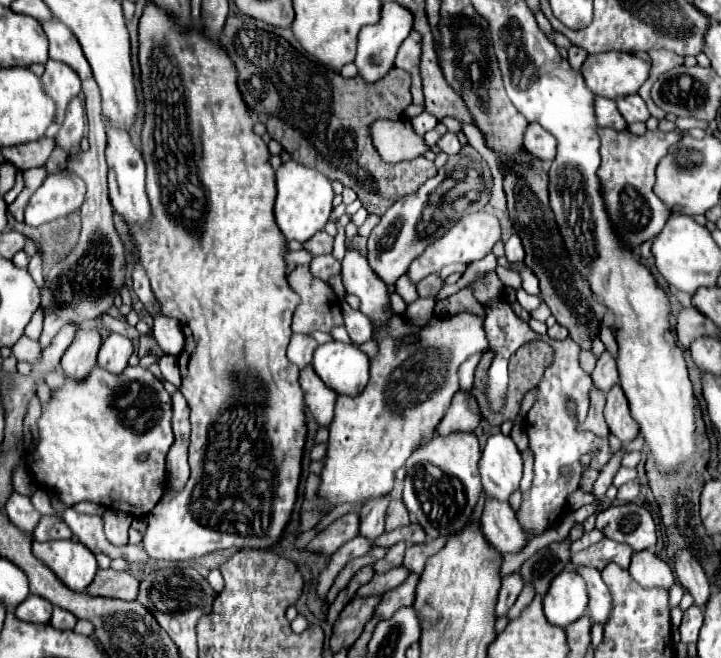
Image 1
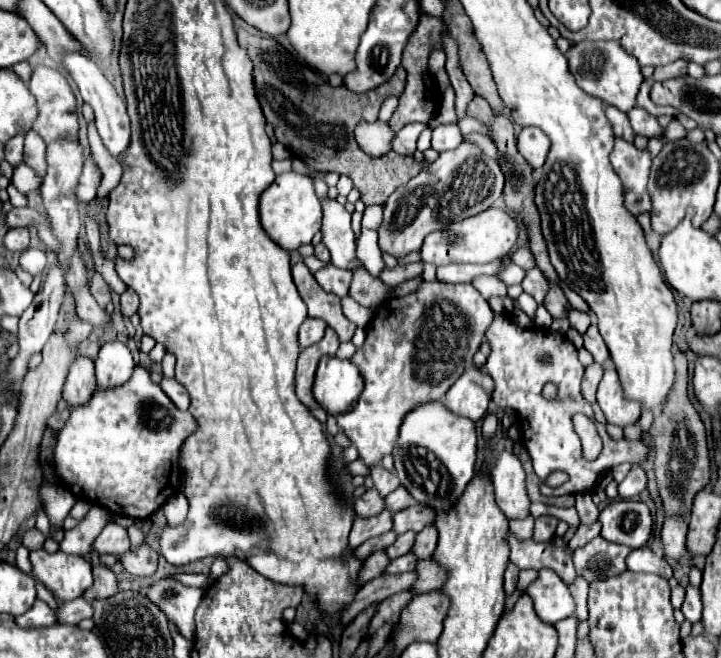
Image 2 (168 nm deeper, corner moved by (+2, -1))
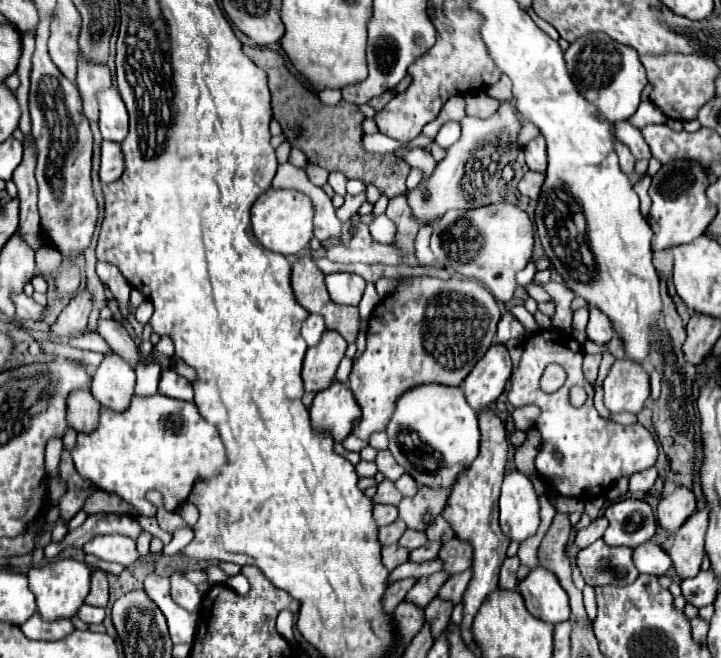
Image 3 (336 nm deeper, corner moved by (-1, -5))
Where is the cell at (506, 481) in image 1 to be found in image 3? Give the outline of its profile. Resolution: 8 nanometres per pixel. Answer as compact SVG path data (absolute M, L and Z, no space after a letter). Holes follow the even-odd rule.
M518 469L508 471L500 493L500 527L512 541L524 541L536 533L540 505L530 479Z

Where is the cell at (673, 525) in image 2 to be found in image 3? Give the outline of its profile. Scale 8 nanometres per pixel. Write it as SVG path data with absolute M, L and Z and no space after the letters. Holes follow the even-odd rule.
M674 487L658 505L658 523L672 537L696 511L696 497L686 487Z

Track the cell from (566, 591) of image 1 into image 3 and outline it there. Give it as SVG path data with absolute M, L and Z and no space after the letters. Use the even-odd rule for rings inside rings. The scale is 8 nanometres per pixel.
M536 567L518 585L518 589L526 601L526 609L536 619L552 625L570 619L568 595L552 571L544 567Z

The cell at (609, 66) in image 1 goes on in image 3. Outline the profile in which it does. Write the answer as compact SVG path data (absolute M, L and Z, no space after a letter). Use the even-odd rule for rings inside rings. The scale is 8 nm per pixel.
M590 33L574 41L564 53L564 59L578 91L600 109L600 115L604 119L616 123L622 119L630 119L636 113L642 89L646 87L648 79L644 65L640 63L640 57L634 49L614 41L606 33Z

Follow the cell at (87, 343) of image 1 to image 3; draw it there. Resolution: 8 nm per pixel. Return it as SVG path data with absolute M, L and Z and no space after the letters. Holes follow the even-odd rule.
M74 389L66 401L68 405L68 425L76 431L90 433L98 425L100 403L94 399L90 389Z

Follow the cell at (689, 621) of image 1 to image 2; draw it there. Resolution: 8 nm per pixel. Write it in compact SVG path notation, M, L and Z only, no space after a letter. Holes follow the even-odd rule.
M689 583L685 587L685 601L683 601L681 611L683 611L687 621L697 623L701 619L701 609L703 609L703 605L701 605L701 589Z

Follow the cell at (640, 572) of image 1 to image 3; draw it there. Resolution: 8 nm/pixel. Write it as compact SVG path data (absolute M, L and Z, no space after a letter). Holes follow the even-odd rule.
M652 541L636 547L632 557L634 557L634 565L640 573L648 573L648 575L656 575L656 577L666 575L666 571L672 567L668 553L662 551Z

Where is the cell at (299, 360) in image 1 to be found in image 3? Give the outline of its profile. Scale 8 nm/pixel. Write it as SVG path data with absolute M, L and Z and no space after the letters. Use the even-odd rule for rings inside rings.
M308 315L308 319L302 325L302 337L308 343L308 347L318 345L318 339L322 337L324 331L326 331L326 323L318 315Z

